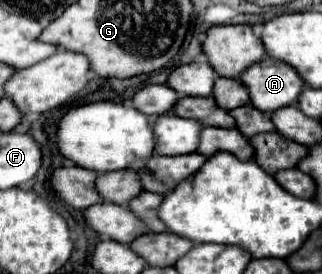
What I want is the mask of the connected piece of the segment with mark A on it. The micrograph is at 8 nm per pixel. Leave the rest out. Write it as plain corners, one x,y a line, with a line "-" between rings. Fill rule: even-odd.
272,58
248,66
248,70
240,74
240,82
244,82
252,106
264,112
294,104
304,86
302,78
292,72
286,62

